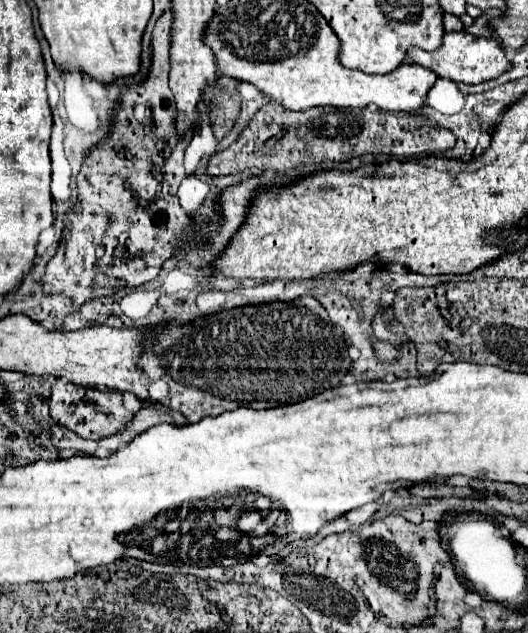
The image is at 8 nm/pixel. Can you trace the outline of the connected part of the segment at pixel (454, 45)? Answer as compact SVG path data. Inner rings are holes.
M468 31L446 33L442 47L438 47L432 53L422 51L420 47L412 47L408 51L408 57L414 63L422 63L424 67L430 67L432 71L438 71L438 77L448 77L456 83L482 83L482 81L488 81L488 79L494 79L494 77L502 75L504 71L508 71L512 67L512 63L506 57L502 45L496 39L476 37L476 35L470 35Z

